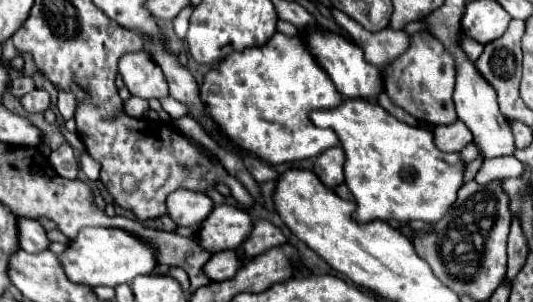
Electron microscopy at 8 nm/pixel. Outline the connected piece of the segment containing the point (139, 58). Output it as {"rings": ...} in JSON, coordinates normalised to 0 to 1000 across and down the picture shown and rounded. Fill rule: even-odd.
{"rings":[[[276,166],[235,179],[223,199],[223,245],[250,318],[272,331],[313,318],[313,258]]]}

